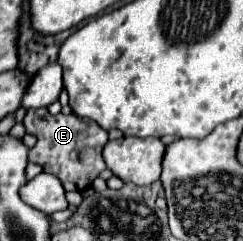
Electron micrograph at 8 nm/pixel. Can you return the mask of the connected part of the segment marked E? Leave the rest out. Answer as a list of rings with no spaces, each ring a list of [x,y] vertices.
[[[45,107],[29,109],[23,123],[25,123],[27,133],[37,137],[37,145],[31,149],[29,161],[39,163],[45,169],[45,173],[59,177],[67,191],[87,189],[105,169],[101,151],[107,143],[107,131],[101,129],[97,123],[89,119],[81,119],[73,113],[71,115],[63,115],[63,113],[51,115]]]

